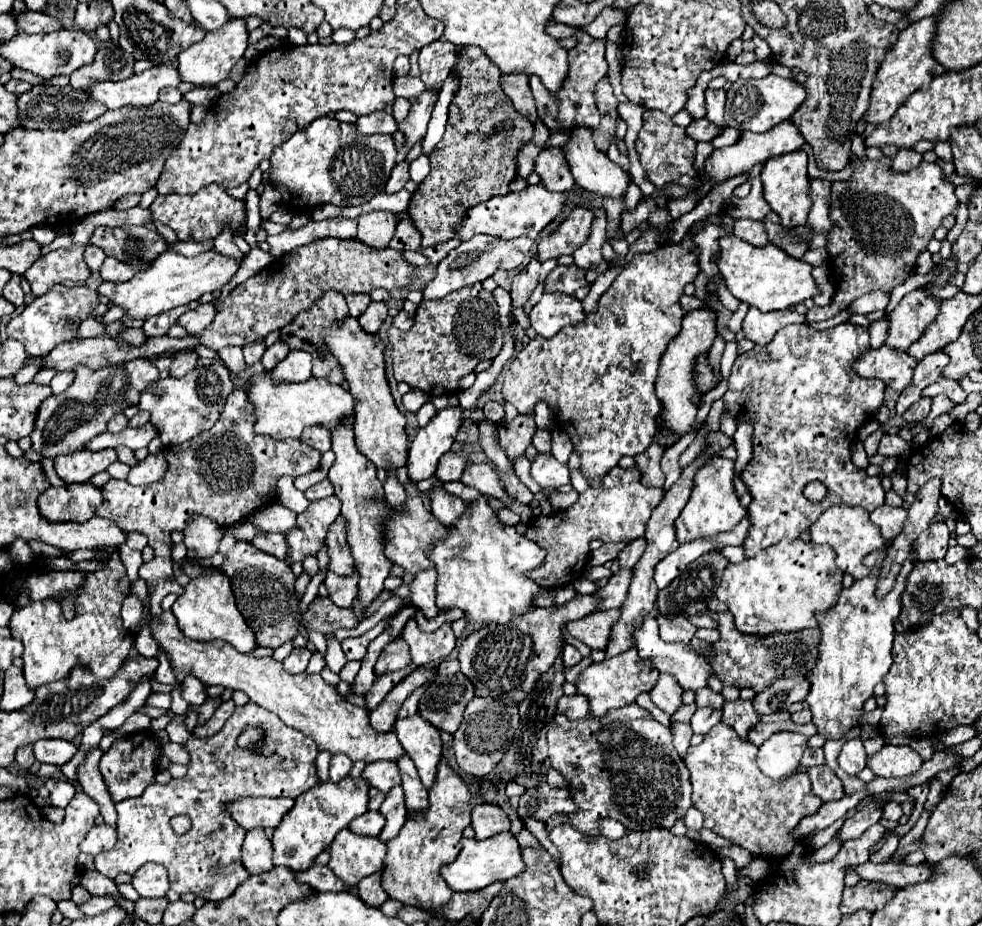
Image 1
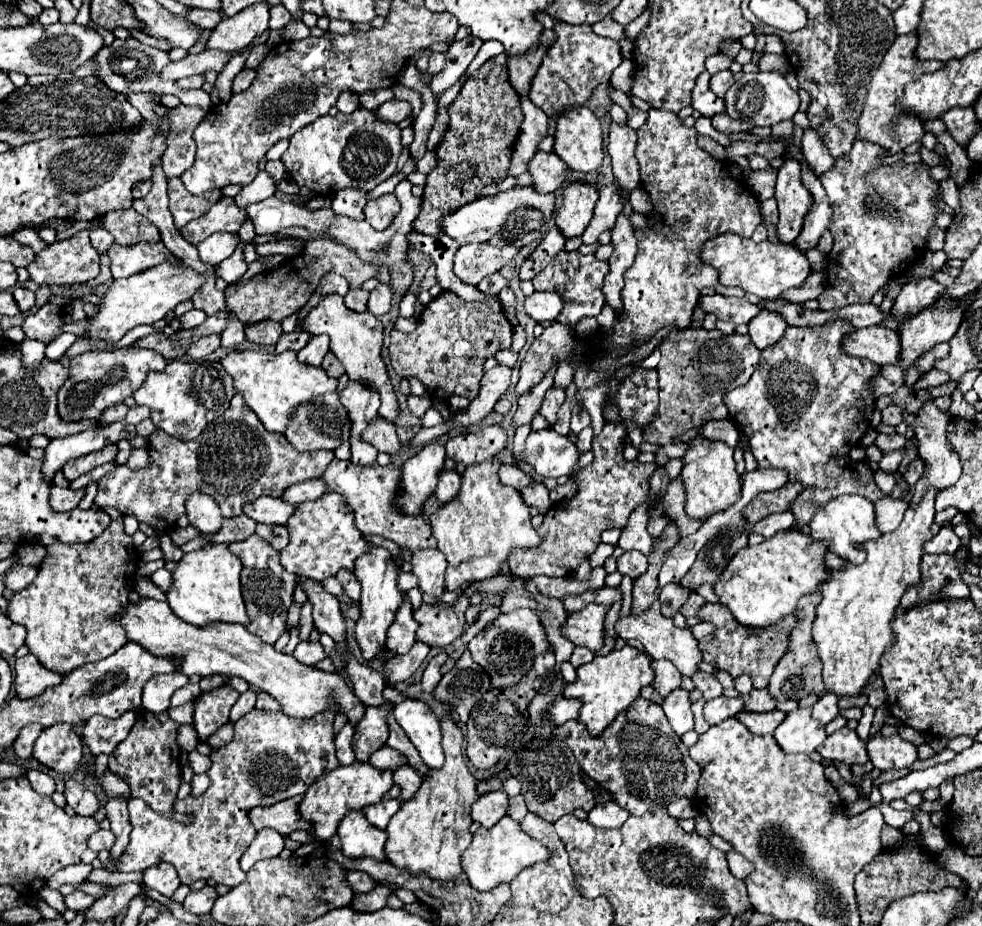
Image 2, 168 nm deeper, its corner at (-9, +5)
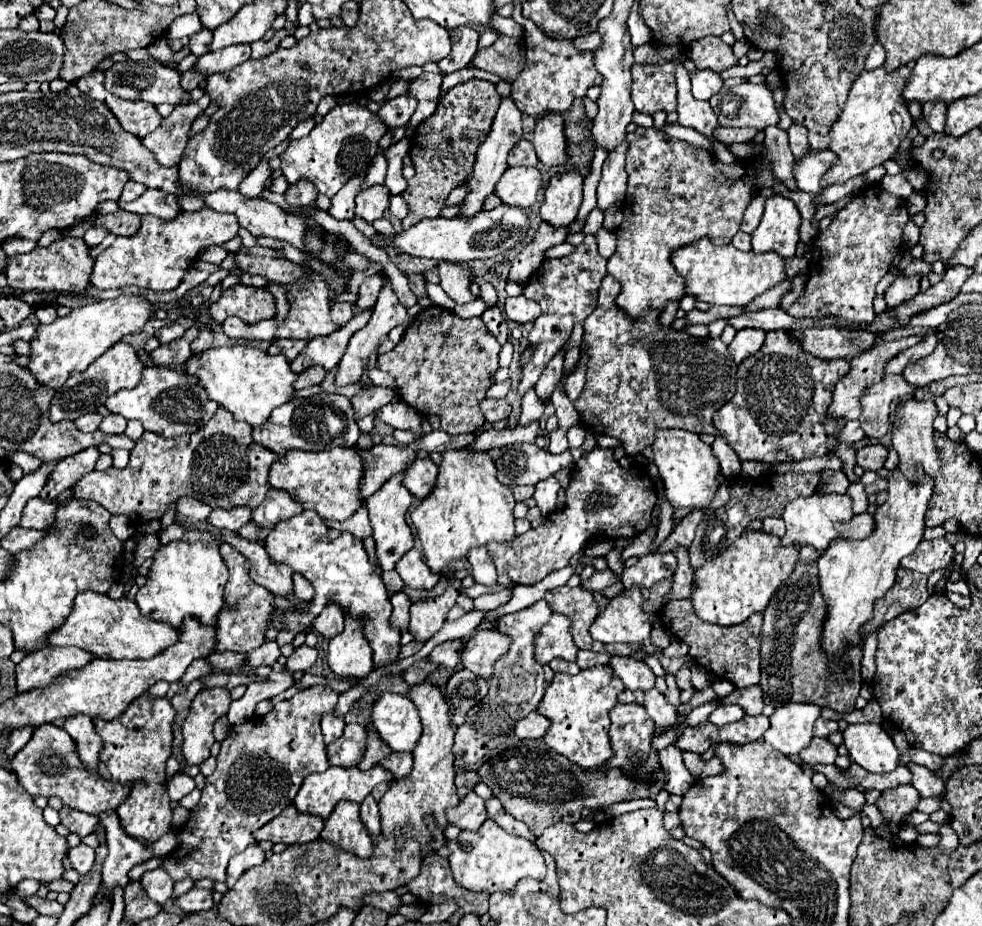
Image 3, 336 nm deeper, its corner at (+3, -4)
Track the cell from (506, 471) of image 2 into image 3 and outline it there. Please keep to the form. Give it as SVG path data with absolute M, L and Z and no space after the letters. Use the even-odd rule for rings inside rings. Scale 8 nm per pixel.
M509 485L509 489L513 491L515 501L527 501L535 491L535 487L527 487L527 485Z

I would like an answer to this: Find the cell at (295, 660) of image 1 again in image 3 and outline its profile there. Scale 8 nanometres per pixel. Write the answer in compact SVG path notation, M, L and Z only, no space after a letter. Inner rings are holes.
M301 645L301 647L297 647L293 653L291 653L291 657L287 657L287 663L285 663L285 669L287 671L309 671L313 665L315 665L315 661L317 661L317 649L311 649L311 647L307 647L307 645Z

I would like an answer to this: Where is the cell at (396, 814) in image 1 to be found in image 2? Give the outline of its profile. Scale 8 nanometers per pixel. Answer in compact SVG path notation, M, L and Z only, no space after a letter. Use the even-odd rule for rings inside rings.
M401 764L401 768L393 772L393 778L395 778L395 784L401 786L401 800L409 800L421 786L421 776L409 764Z

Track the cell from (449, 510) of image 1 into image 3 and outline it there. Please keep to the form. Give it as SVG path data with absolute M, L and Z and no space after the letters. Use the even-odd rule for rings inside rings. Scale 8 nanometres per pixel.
M415 459L415 463L405 469L405 481L403 481L403 485L419 501L423 501L433 491L437 475L439 475L439 469L437 469L437 465L431 459Z

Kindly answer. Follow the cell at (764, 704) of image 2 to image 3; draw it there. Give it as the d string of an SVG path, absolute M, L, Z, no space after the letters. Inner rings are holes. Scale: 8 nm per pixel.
M749 687L749 689L735 689L729 697L725 697L727 703L737 703L745 715L759 715L763 711L763 699L761 699L761 687Z

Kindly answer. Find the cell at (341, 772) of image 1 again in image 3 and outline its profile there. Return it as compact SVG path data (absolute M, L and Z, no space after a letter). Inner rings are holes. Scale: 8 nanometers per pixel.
M333 711L327 713L321 719L321 729L323 729L323 735L325 735L325 745L331 745L333 741L337 741L343 735L343 727L345 727L343 717L335 717Z

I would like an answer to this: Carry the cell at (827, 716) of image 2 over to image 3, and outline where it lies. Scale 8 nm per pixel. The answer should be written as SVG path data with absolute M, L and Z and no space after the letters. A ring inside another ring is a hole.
M819 717L819 719L815 721L815 725L813 725L813 735L815 735L815 737L827 737L829 733L833 733L833 731L837 731L837 729L839 729L839 727L837 727L837 721Z

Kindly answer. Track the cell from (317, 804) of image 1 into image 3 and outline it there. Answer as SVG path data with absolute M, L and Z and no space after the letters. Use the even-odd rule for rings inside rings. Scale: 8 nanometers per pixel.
M375 765L369 771L359 771L357 767L349 767L349 769L329 767L323 773L311 773L303 781L303 785L301 785L301 789L299 789L299 793L297 793L293 803L295 803L297 811L303 811L303 813L309 813L309 815L317 815L321 819L327 819L341 799L353 801L353 803L361 803L373 791L373 787L377 787L383 781L393 781L393 775L389 771L385 771L385 769L381 769L381 765Z

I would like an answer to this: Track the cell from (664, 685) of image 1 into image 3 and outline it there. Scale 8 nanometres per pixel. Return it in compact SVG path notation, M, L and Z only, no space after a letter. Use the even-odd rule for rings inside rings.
M611 657L609 665L623 681L623 685L631 691L649 691L655 687L655 673L647 667L645 661L637 661L631 657Z

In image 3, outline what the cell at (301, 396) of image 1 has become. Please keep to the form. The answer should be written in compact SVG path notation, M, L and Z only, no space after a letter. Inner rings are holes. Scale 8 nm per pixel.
M245 345L195 353L187 361L187 373L197 375L213 401L229 409L237 421L245 421L251 427L263 425L275 407L287 403L295 393L293 383L297 381L297 373L291 371L289 361L283 355L267 355L261 349Z

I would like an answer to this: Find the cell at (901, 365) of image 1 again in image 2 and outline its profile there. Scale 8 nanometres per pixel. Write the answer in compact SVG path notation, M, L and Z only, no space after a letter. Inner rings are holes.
M869 326L869 328L855 328L843 340L843 350L849 356L869 358L871 362L885 366L893 364L899 358L899 334L885 326Z

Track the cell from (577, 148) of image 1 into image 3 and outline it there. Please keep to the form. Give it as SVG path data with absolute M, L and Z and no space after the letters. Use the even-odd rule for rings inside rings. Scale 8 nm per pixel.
M545 113L545 117L537 119L535 125L535 151L539 161L545 167L565 167L567 157L567 137L565 137L565 121L559 113Z

